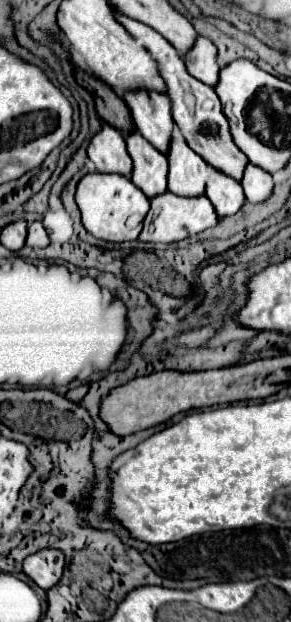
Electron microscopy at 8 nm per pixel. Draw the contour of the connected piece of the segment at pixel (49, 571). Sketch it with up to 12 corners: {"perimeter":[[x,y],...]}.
{"perimeter":[[44,548],[24,560],[24,572],[44,590],[58,584],[64,552]]}

